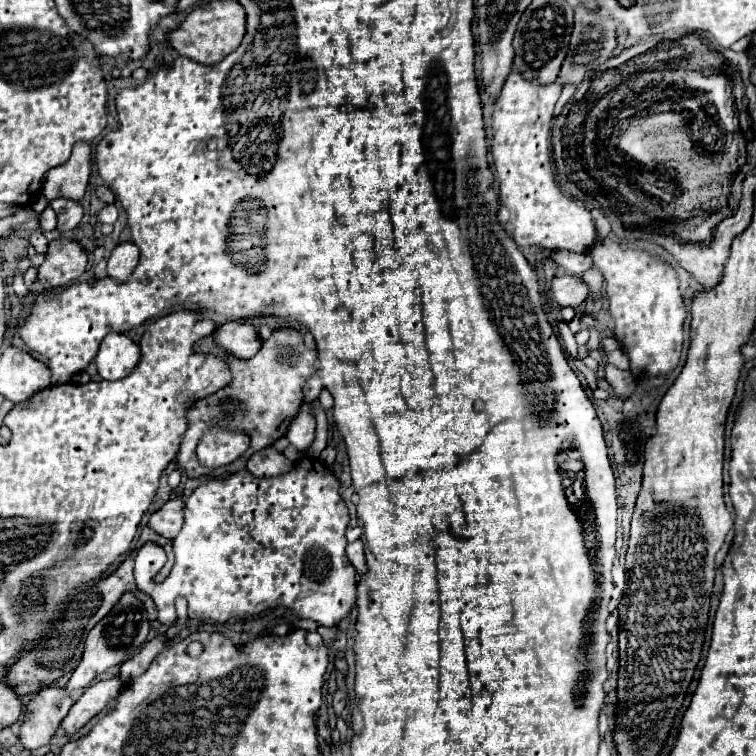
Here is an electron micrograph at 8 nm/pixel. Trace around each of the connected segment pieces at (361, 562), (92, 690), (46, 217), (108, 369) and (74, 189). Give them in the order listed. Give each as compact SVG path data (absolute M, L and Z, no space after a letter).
M356 540L352 544L348 544L346 548L346 554L348 554L348 560L352 562L352 566L356 568L356 574L362 576L368 568L366 568L366 560L364 560L364 550L362 550L362 542Z
M120 678L100 680L92 686L88 686L84 690L84 694L80 696L80 700L74 702L68 716L64 718L64 722L60 726L64 730L64 734L72 736L74 732L78 732L90 718L100 714L106 708L106 704L120 694L120 690L122 690L122 680Z
M47 206L40 214L39 224L44 231L51 231L55 229L57 224L57 216L50 206Z
M108 334L98 350L96 366L104 380L122 380L140 362L140 346L126 334Z
M76 142L72 156L60 168L52 168L44 178L42 194L46 198L82 200L92 172L92 142Z

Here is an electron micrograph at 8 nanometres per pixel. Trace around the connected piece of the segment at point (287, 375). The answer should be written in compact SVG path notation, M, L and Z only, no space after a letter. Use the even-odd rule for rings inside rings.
M210 336L202 338L196 344L196 350L198 352L208 352L208 354L214 354L214 356L220 356L220 358L228 360L234 380L232 380L232 384L228 388L222 388L214 396L208 396L204 400L196 402L194 410L190 410L190 414L188 414L188 420L190 420L188 430L186 430L184 438L182 438L182 446L180 446L180 452L176 456L176 462L178 462L178 468L184 470L184 474L190 476L190 478L200 478L200 476L216 476L218 478L222 474L232 474L232 472L242 470L244 466L240 466L240 464L246 464L248 456L252 456L254 452L260 452L262 448L272 446L278 438L282 438L286 434L288 424L292 422L292 418L300 410L300 404L304 402L302 386L316 372L316 362L314 360L318 360L318 354L316 354L316 348L306 348L304 344L294 344L294 346L276 344L276 346L262 346L260 352L250 360L240 360L240 358L232 356L230 352L226 352L224 348L220 348ZM222 400L240 400L244 404L242 408L246 408L246 412L236 414L236 412L216 410ZM220 424L228 424L230 428L244 430L252 440L250 450L244 456L240 456L234 464L214 468L214 470L204 468L204 466L198 464L196 444L198 444L200 436L204 434L204 430L208 426L220 426Z

